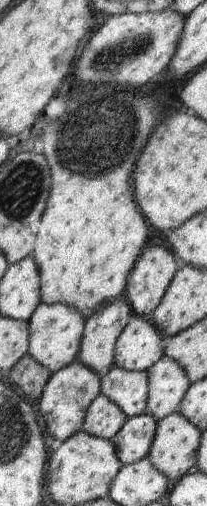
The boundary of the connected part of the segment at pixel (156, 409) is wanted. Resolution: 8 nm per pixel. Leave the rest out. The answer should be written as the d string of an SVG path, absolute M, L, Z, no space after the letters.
M164 355L148 368L147 374L149 394L146 414L158 421L178 411L191 381L179 363Z

